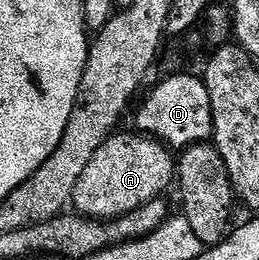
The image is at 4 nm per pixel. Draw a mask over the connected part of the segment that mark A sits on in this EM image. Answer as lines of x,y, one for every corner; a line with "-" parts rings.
139,132
132,134
113,133
94,152
94,160
82,171
78,188
74,192
71,205
75,213
85,218
111,220
121,218
130,212
140,210
147,202
161,197
168,185
173,185
177,177
177,159
173,151
163,142

